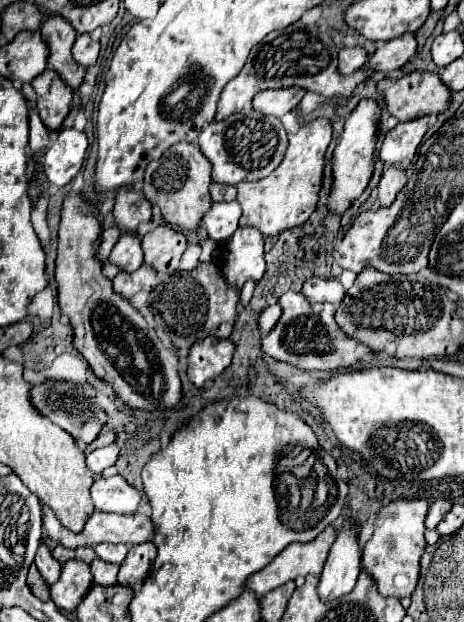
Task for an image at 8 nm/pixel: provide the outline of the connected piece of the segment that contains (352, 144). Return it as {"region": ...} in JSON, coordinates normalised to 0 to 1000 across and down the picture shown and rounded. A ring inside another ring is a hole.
{"region":[[[780,159],[767,175],[746,191],[741,211],[733,217],[733,227],[720,240],[716,252],[716,272],[720,272],[720,301],[711,310],[711,336],[724,342],[741,342],[754,326],[789,304],[802,275],[806,275],[806,240],[810,240],[810,220],[815,220],[815,191],[819,191],[819,169],[806,159]]]}

